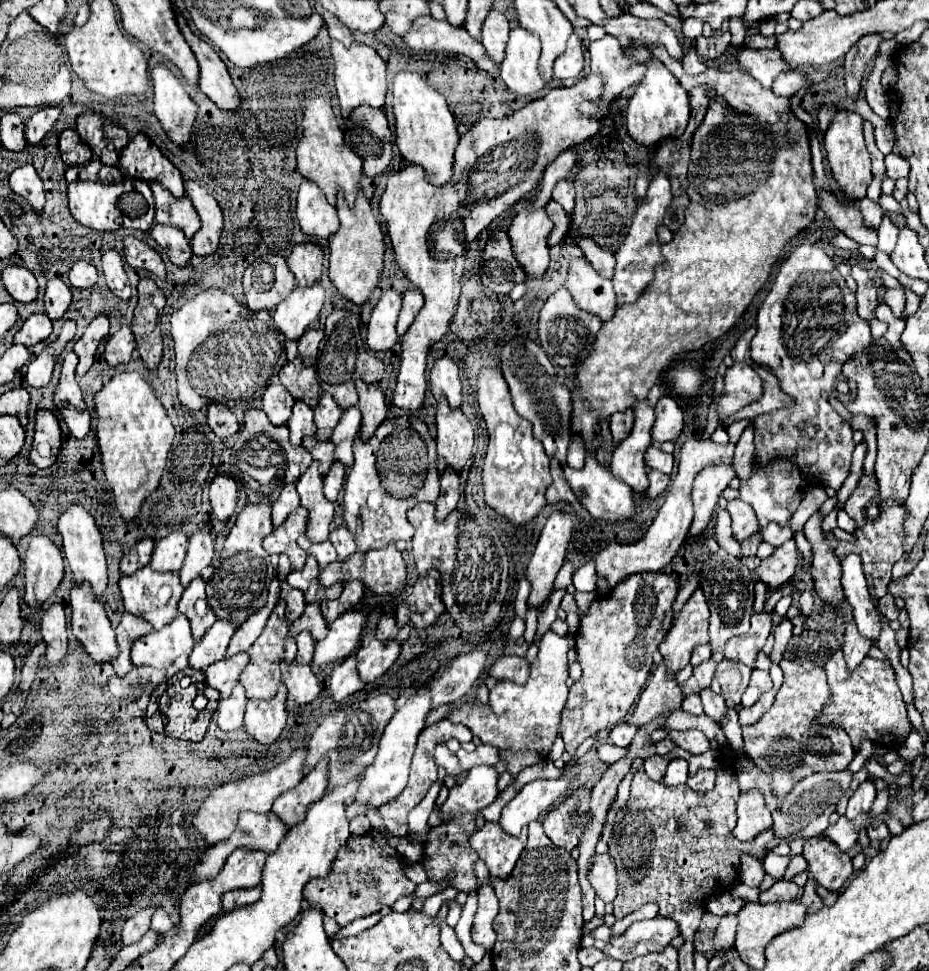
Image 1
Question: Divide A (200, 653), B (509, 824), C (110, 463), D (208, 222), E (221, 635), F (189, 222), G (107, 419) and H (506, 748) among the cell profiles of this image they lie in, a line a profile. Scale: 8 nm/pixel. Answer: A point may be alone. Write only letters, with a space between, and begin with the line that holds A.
A E
B
C G
D
F
H

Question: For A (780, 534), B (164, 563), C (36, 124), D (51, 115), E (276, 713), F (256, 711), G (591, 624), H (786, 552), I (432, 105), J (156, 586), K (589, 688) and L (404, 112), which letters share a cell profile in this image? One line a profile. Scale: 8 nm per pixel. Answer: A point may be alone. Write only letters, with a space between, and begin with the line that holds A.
A
B
C D
E F
G K
H
I L
J

